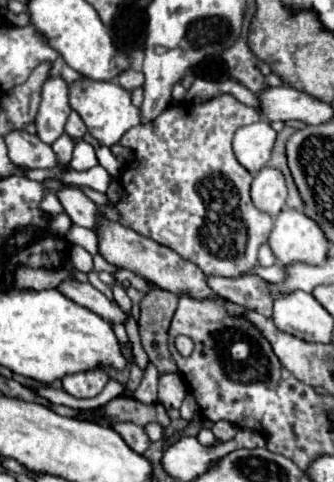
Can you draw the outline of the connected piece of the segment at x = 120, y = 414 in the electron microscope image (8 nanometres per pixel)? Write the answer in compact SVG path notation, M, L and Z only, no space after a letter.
M117 396L105 406L97 410L81 410L77 414L79 420L91 420L101 426L111 426L115 422L133 422L139 426L145 426L149 422L157 422L163 428L171 424L171 418L167 416L163 404L153 402L153 404L141 404L131 396Z

